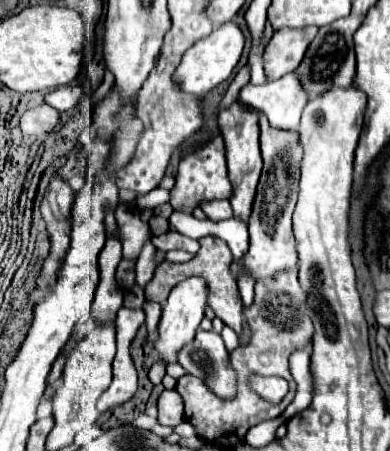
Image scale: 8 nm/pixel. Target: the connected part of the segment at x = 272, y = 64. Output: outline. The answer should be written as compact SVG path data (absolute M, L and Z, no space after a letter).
M317 26L301 30L275 30L265 48L265 74L267 80L277 80L287 72L293 72L305 56L307 46L317 34Z

